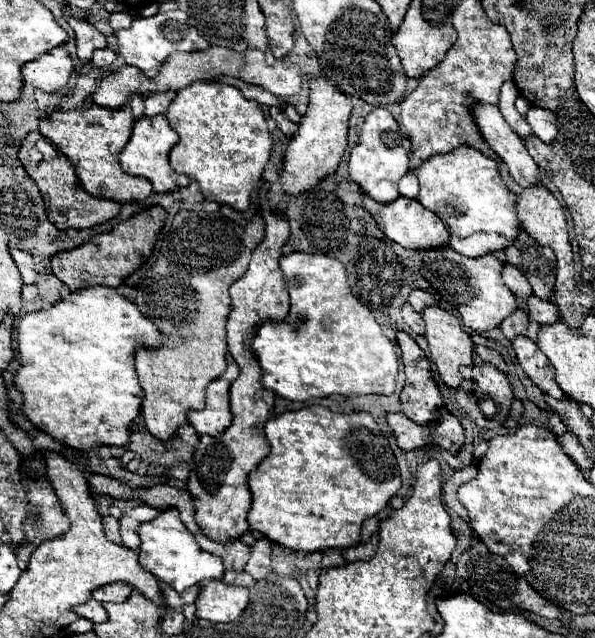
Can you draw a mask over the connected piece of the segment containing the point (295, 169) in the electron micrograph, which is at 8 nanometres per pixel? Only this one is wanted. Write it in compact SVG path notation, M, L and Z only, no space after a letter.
M311 80L311 94L309 94L309 108L301 120L297 134L291 138L291 144L285 152L285 166L281 178L271 184L269 190L269 204L273 210L281 210L281 202L285 194L299 194L311 186L315 186L321 178L335 172L341 162L341 156L347 148L347 122L351 112L351 102L343 96L329 80Z

